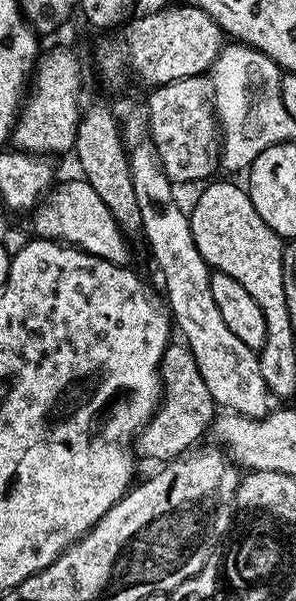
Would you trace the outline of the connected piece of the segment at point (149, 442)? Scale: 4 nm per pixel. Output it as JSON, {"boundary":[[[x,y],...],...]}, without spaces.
{"boundary":[[[170,341],[169,347],[165,349],[161,361],[161,381],[161,404],[153,419],[138,434],[135,448],[140,457],[143,455],[164,464],[188,453],[199,438],[210,433],[215,421],[215,403],[211,392],[207,392],[207,383],[199,372],[199,364],[195,364],[195,356],[184,341]]]}

